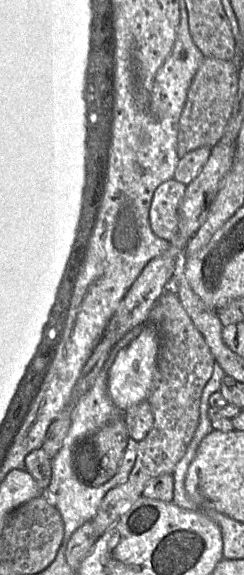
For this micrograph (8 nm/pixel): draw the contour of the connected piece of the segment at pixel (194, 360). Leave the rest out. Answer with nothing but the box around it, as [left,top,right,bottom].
[91,287,216,537]

